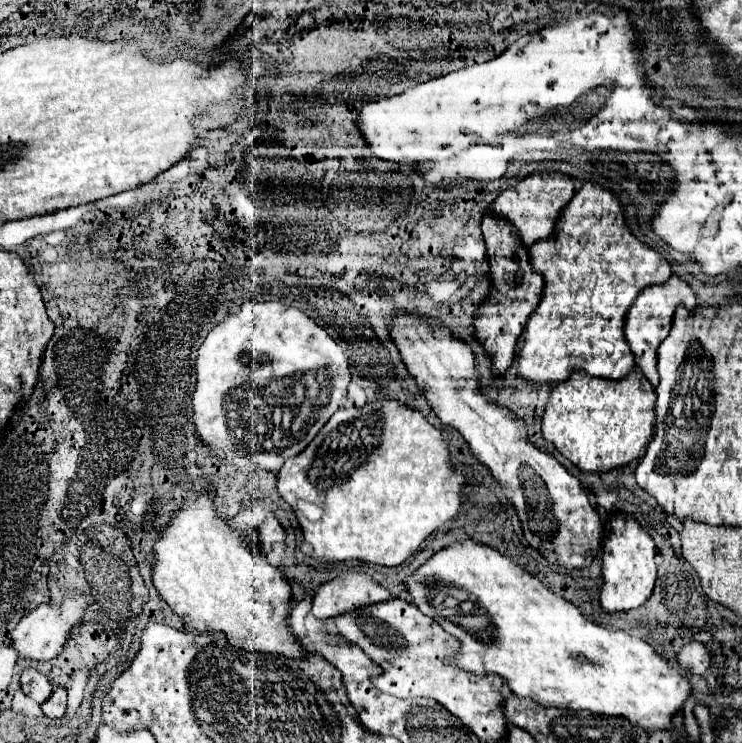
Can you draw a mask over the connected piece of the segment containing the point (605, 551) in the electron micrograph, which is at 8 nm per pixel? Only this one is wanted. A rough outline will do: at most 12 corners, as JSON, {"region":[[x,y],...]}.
{"region":[[632,516],[608,520],[600,608],[652,596],[656,544]]}

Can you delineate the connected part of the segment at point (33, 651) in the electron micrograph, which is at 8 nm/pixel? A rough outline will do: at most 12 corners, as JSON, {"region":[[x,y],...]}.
{"region":[[64,590],[12,632],[18,658],[52,660],[82,620],[86,598]]}

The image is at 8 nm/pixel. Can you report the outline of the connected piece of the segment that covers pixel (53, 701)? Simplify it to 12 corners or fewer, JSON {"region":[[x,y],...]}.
{"region":[[54,688],[52,698],[42,704],[50,720],[66,714],[66,690]]}

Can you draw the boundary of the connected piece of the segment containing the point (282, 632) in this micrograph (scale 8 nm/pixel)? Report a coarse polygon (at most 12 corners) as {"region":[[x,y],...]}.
{"region":[[202,492],[154,544],[154,586],[198,632],[292,660],[282,570]]}

